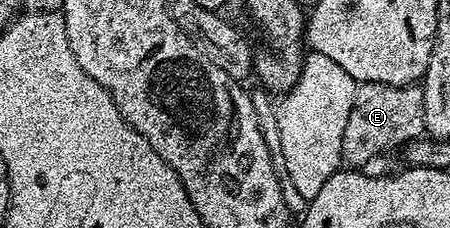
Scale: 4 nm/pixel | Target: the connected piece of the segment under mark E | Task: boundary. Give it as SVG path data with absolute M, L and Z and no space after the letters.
M358 83L352 113L348 113L348 125L344 125L342 158L351 168L362 169L367 166L365 163L372 162L381 151L386 151L389 147L401 148L410 139L421 139L425 135L424 97L421 86L397 87L387 83Z

